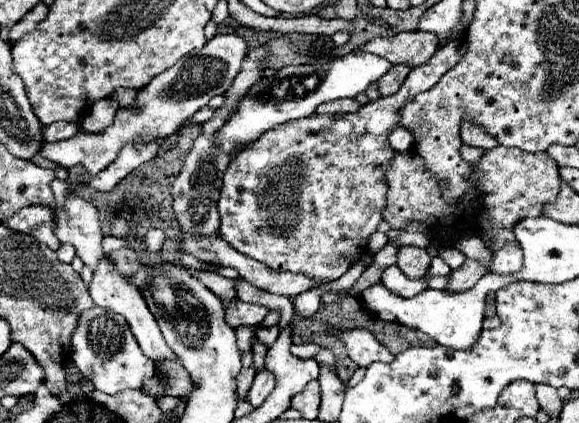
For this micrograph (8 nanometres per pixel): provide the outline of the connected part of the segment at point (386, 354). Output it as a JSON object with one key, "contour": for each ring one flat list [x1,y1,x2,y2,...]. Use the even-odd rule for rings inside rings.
{"contour":[[333,328,333,334,337,334,341,338,341,342,347,348,349,358,361,368,367,368,369,364,373,364,377,360,389,362,395,358,381,342,375,340,375,336,369,330,359,330,359,328,337,330,337,328]]}

